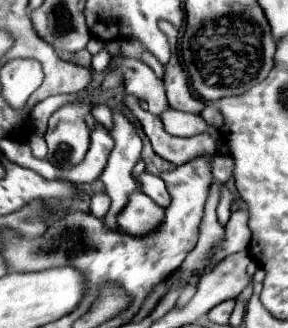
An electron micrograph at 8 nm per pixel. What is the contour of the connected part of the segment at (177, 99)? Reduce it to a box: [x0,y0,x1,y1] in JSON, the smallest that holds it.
[164,24,204,114]

